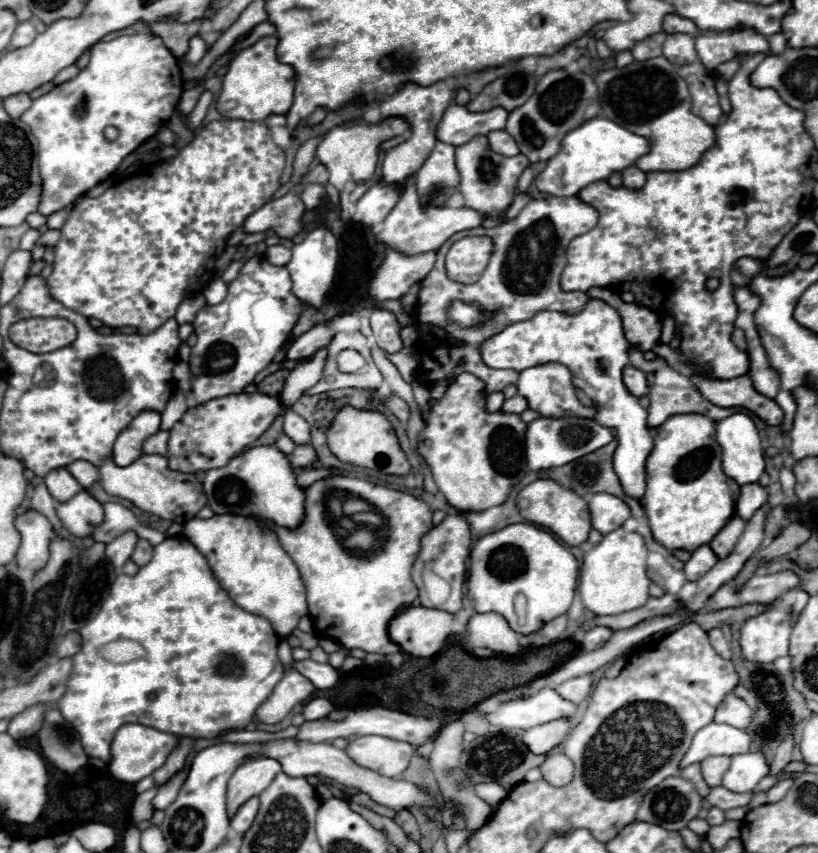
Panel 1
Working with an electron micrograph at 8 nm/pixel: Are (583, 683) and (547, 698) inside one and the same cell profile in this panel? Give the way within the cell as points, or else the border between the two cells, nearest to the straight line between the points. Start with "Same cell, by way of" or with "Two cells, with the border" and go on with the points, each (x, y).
Two cells, with the border (555, 689), (559, 696), (580, 707)

